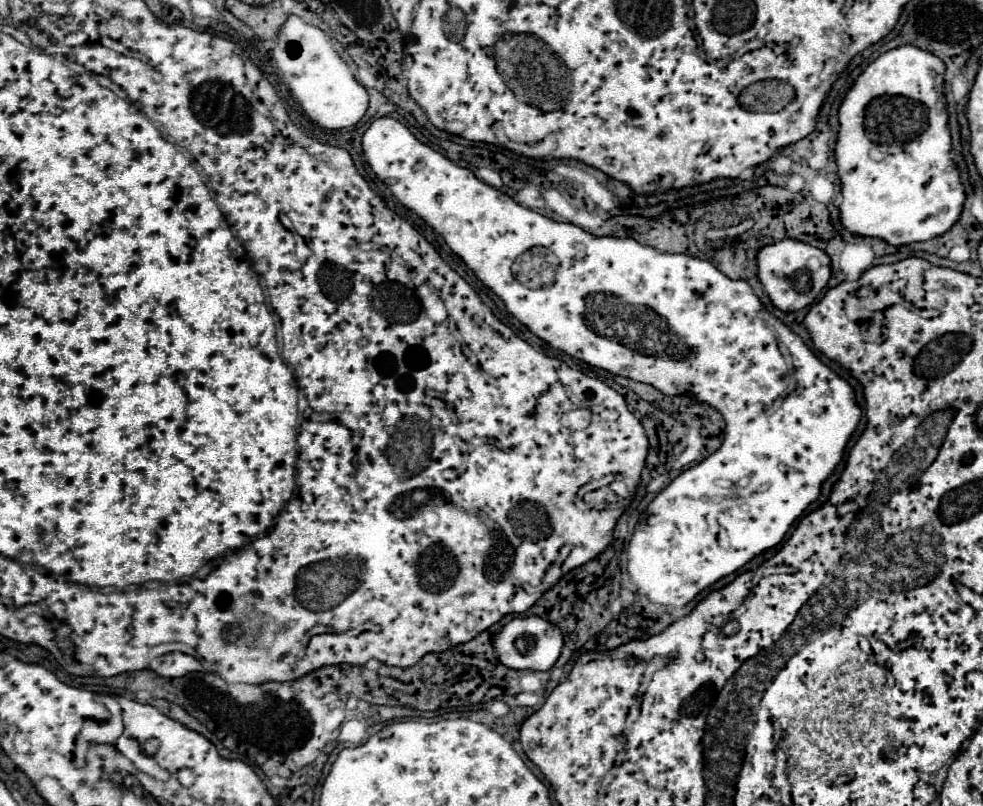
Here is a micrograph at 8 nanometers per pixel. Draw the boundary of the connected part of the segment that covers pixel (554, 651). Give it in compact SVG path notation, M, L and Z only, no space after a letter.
M515 617L509 623L505 623L499 629L499 633L493 637L493 647L495 647L499 663L509 669L547 671L553 667L553 663L557 661L561 653L563 635L559 627L555 627L543 617Z

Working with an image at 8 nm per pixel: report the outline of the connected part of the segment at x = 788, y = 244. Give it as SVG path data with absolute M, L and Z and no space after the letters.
M783 239L767 245L757 255L757 275L775 307L781 311L799 311L809 307L825 289L831 275L831 259L825 251L795 239Z

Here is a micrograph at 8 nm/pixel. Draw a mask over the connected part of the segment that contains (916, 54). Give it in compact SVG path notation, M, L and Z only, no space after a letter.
M901 45L883 53L855 81L839 107L839 137L835 159L841 177L841 223L855 235L879 237L889 245L927 241L947 233L961 217L965 189L951 159L949 113L943 93L945 63L929 51Z

